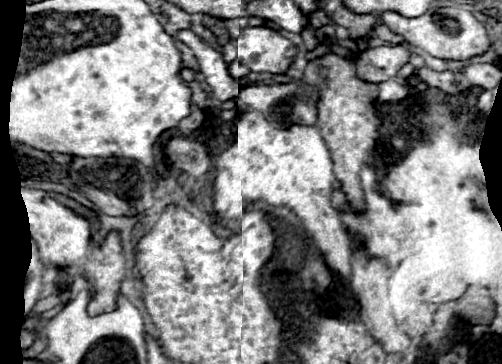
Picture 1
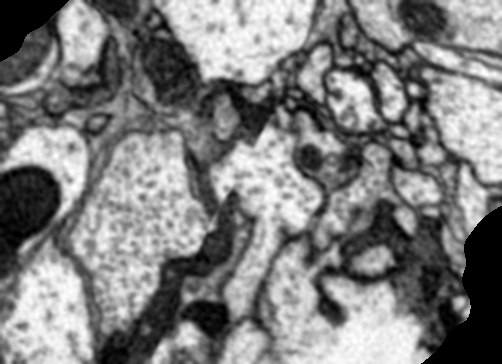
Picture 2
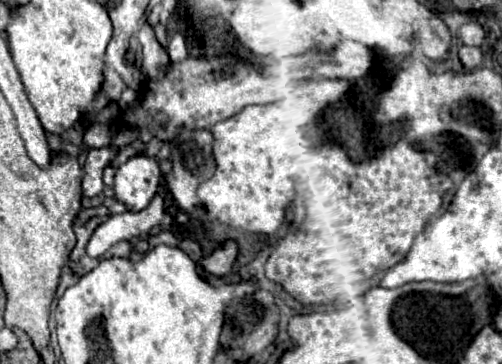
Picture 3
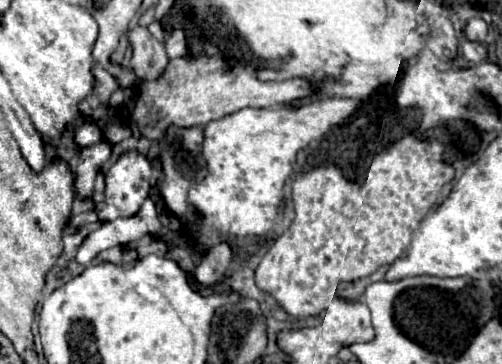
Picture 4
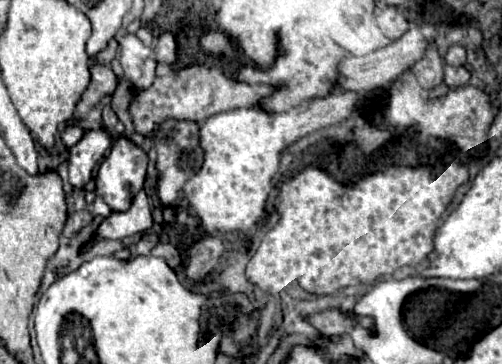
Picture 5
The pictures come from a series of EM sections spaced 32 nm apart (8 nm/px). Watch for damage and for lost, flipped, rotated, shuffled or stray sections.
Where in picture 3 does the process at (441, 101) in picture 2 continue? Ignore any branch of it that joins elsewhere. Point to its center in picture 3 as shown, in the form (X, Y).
(59, 40)

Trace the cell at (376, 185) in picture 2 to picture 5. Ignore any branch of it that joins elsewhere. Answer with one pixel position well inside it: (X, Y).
(196, 92)

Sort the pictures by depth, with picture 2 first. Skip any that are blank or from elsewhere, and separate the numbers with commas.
2, 5, 1, 4, 3

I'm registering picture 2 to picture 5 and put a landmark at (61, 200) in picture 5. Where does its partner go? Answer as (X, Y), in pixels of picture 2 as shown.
(376, 40)

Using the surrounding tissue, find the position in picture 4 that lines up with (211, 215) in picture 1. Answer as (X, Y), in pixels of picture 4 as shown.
(267, 236)

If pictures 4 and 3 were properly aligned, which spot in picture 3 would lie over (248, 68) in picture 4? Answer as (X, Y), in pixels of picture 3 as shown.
(247, 67)

